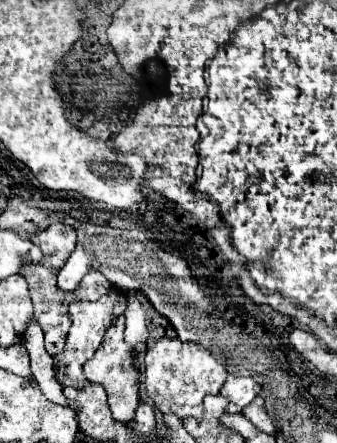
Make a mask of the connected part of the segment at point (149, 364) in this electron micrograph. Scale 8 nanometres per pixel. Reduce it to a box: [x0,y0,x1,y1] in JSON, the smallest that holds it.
[146,337,228,417]

